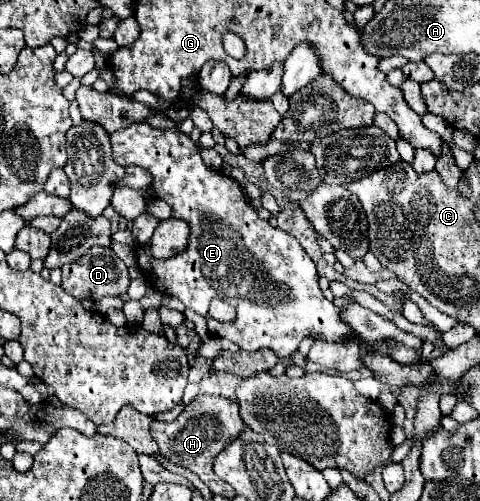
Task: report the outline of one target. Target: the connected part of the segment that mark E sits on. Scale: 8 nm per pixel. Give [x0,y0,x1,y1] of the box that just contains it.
[109,122,435,398]

